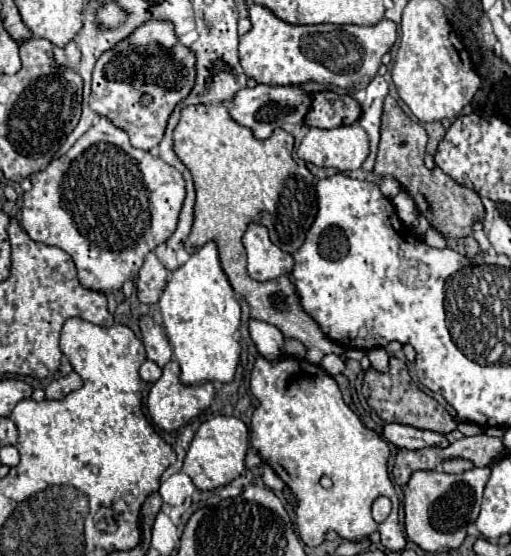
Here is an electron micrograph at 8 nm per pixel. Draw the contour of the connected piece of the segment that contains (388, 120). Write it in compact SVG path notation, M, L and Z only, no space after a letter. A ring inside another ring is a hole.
M389 95L383 103L383 117L381 117L381 141L379 141L379 153L373 173L375 175L393 175L413 197L417 209L421 215L425 215L441 235L449 237L467 237L471 233L471 223L477 217L483 217L483 203L479 195L457 181L453 181L449 175L443 175L441 169L429 171L423 165L423 153L425 153L427 133L423 127L413 127L413 121L401 111L395 99Z

